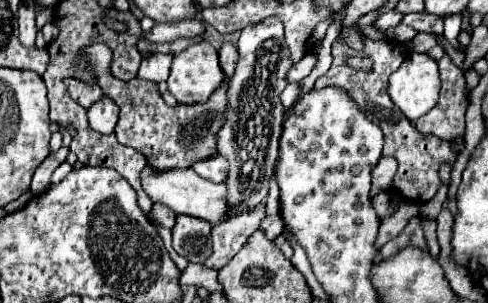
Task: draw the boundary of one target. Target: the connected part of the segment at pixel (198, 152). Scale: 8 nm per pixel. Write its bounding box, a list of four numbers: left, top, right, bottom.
[82,44,226,170]

